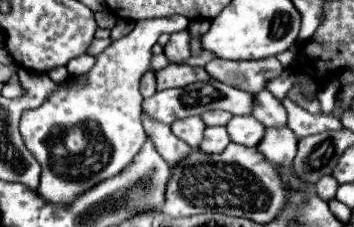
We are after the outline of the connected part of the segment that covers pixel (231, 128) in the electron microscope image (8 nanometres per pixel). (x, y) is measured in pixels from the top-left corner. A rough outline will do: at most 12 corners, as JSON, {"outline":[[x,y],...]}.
{"outline":[[232,117],[230,141],[256,147],[266,131],[254,117]]}

